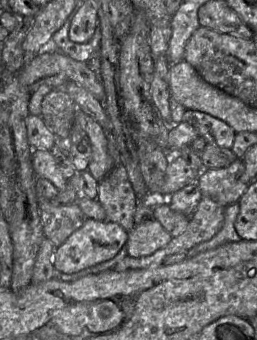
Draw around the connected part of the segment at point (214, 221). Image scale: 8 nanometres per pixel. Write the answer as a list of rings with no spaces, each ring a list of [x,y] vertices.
[[[203,196],[196,209],[190,216],[187,229],[179,236],[144,257],[129,257],[128,255],[119,261],[112,269],[118,272],[157,267],[163,260],[175,253],[186,253],[192,247],[211,239],[221,228],[224,221],[226,206],[222,206],[212,199]]]

